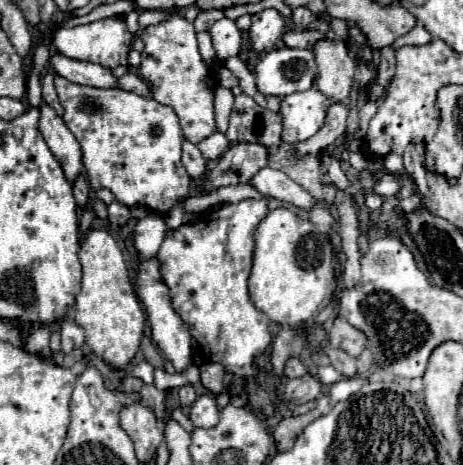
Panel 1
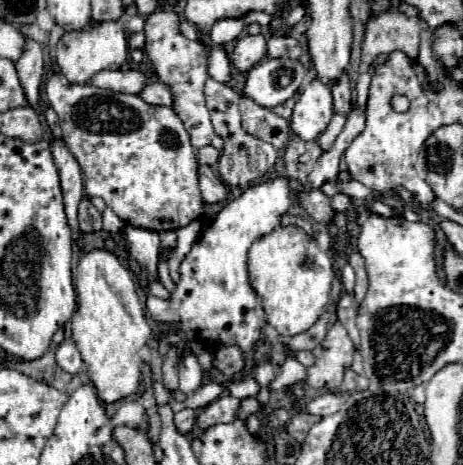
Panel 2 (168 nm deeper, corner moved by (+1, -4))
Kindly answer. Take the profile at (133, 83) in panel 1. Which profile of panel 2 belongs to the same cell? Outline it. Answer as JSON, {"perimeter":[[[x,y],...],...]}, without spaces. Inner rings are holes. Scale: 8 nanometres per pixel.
{"perimeter":[[[151,82],[147,84],[139,96],[147,102],[147,104],[153,104],[153,106],[171,106],[171,92],[167,86],[163,86],[161,82]]]}

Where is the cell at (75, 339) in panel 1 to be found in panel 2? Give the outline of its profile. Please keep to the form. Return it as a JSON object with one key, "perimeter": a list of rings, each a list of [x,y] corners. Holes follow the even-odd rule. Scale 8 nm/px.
{"perimeter":[[[67,338],[67,340],[63,340],[59,344],[59,348],[55,352],[55,358],[57,358],[57,364],[69,374],[77,374],[81,370],[81,366],[83,366],[81,354],[79,354],[79,350],[77,350],[77,346],[75,346],[75,342],[71,338]]]}

